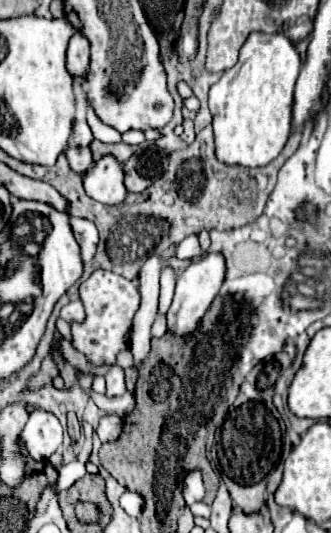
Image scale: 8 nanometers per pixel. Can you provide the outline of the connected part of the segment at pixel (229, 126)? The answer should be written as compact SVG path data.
M252 32L246 44L240 50L240 58L236 66L226 70L222 78L210 88L208 106L212 112L214 126L214 142L216 142L216 158L228 166L246 166L258 168L270 164L284 148L290 136L290 112L292 112L292 92L300 72L300 56L294 44L284 34L264 34Z

